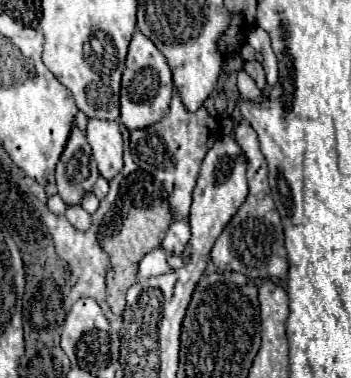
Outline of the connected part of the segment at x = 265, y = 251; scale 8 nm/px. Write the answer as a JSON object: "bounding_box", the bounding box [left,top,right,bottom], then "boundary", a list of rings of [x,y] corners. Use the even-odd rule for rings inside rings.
{"bounding_box":[210,121,288,281],"boundary":[[[242,121],[234,129],[234,137],[248,159],[248,173],[246,173],[248,175],[248,197],[240,205],[236,215],[228,221],[222,235],[216,239],[214,247],[210,251],[210,261],[222,271],[238,271],[238,273],[246,275],[248,279],[276,277],[278,281],[282,281],[288,275],[288,259],[286,259],[280,215],[278,215],[272,195],[270,195],[268,165],[260,151],[258,135],[250,123]]]}

